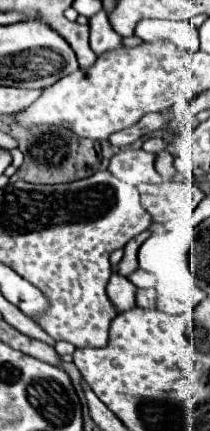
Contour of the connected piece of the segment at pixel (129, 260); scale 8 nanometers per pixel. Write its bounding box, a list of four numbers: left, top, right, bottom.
[117,229,151,275]

